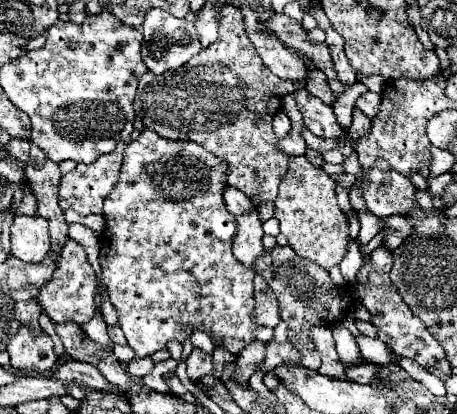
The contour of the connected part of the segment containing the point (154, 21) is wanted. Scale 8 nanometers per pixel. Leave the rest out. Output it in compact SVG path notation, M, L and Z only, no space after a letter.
M150 9L146 13L144 25L142 25L142 33L144 33L144 41L142 41L142 57L146 67L154 73L154 75L162 75L168 69L178 69L180 65L188 63L194 55L198 55L202 51L200 39L198 39L198 31L194 27L192 21L186 19L178 19L174 15L170 15L164 9Z

